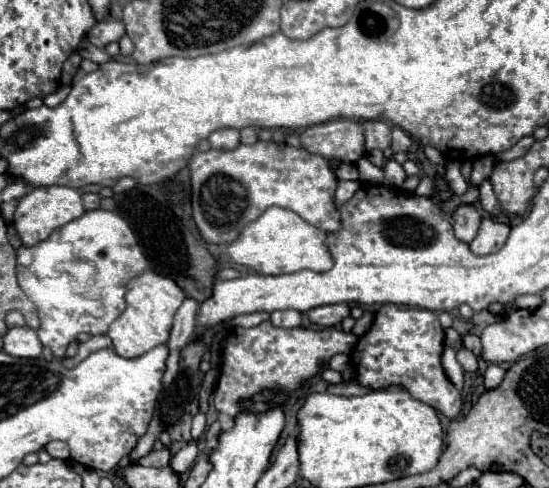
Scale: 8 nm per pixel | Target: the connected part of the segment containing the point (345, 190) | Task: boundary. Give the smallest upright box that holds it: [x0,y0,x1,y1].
[333,180,361,208]

